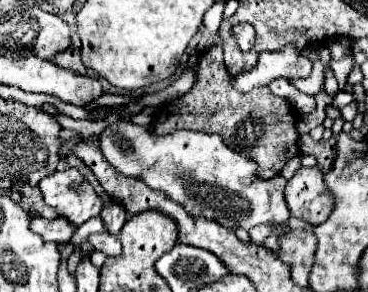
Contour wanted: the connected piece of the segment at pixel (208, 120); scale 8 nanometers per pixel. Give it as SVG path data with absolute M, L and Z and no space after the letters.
M215 45L207 49L197 63L197 81L189 93L173 99L159 107L153 131L157 135L167 135L175 129L195 129L195 131L233 131L235 149L251 155L251 159L261 169L261 179L271 179L281 173L283 165L299 155L299 131L297 131L297 111L285 97L273 95L269 87L257 87L249 93L233 89L233 75L227 71L223 61L223 47Z

